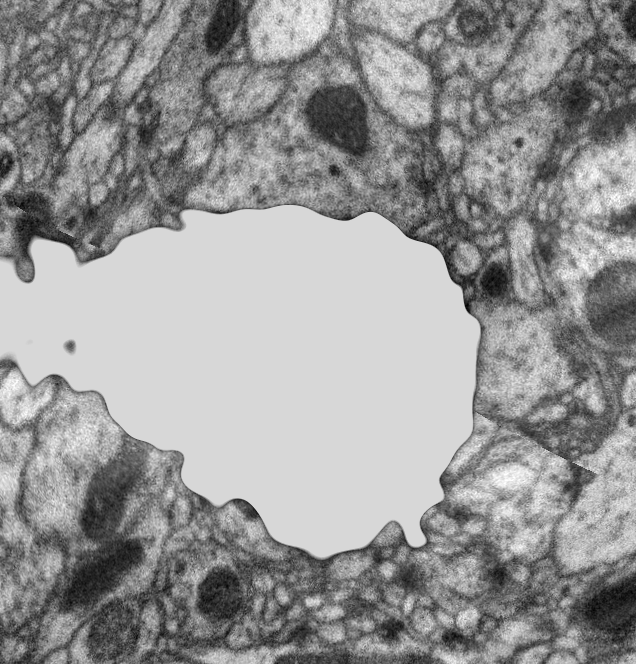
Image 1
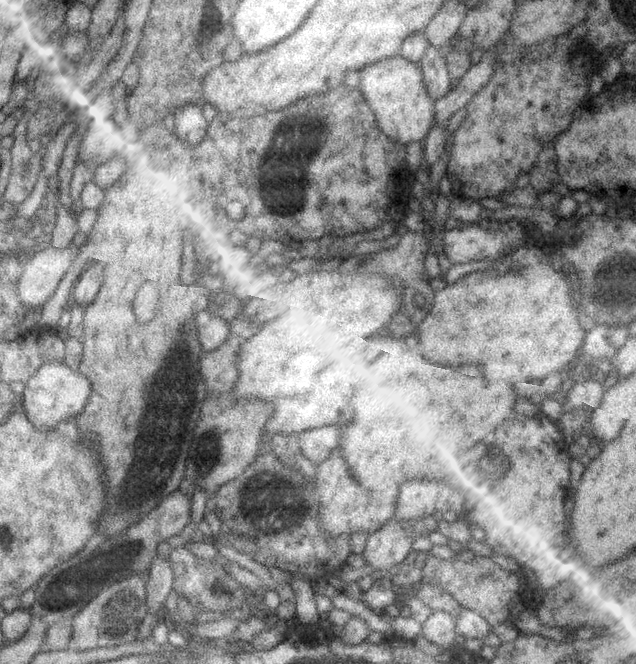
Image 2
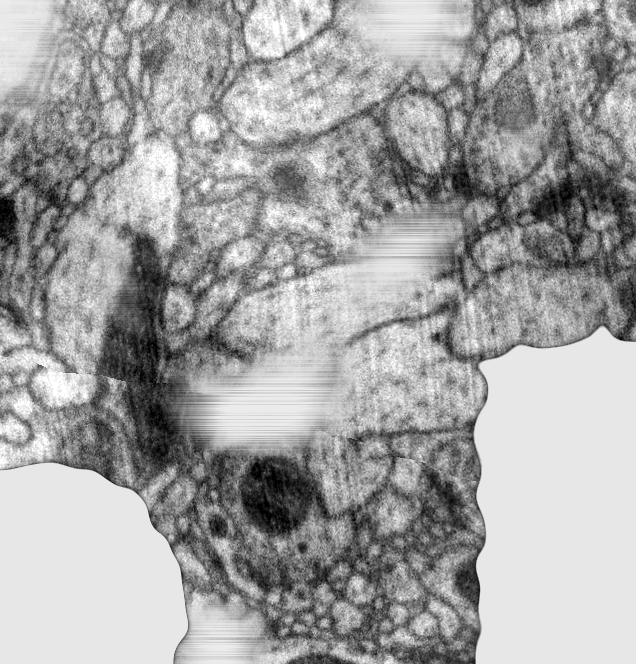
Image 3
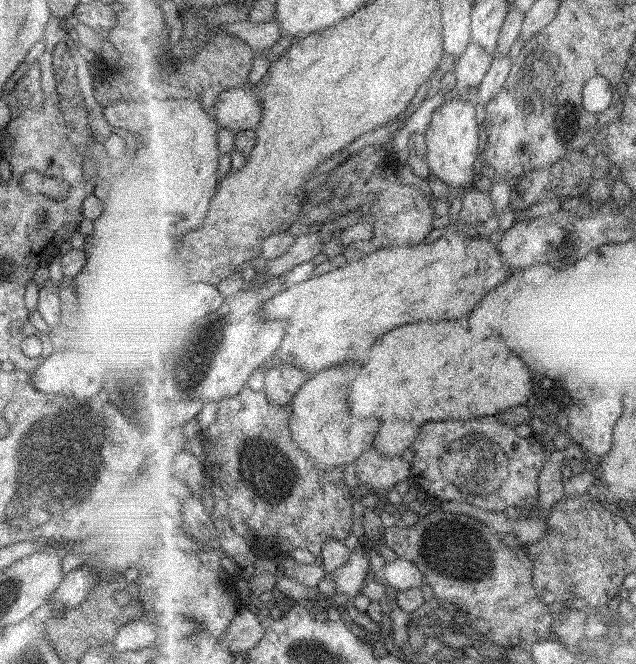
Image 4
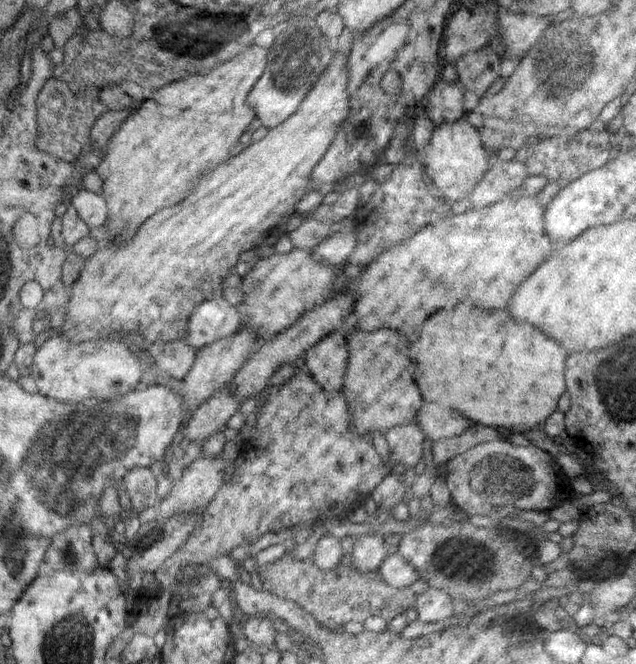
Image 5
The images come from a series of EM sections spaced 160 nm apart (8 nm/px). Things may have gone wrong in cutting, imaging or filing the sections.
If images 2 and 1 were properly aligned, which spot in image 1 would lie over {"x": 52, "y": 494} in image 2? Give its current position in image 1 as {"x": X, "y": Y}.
{"x": 35, "y": 483}

